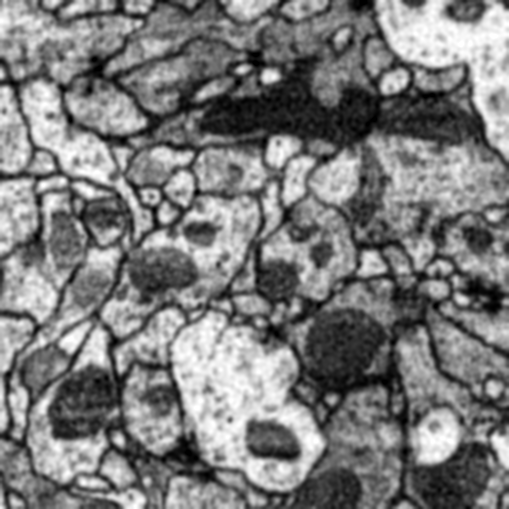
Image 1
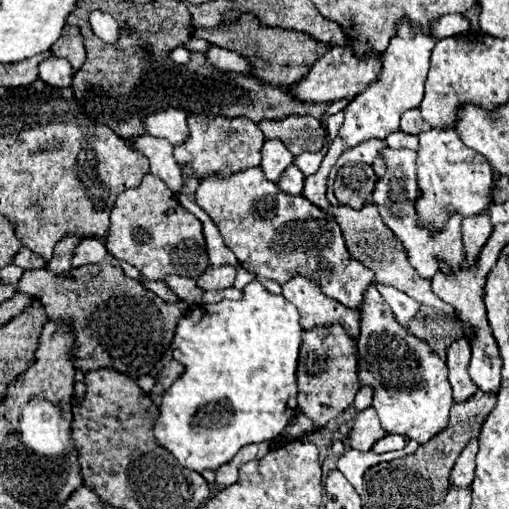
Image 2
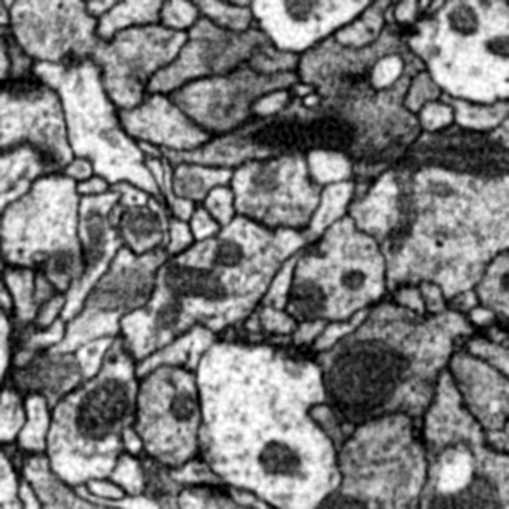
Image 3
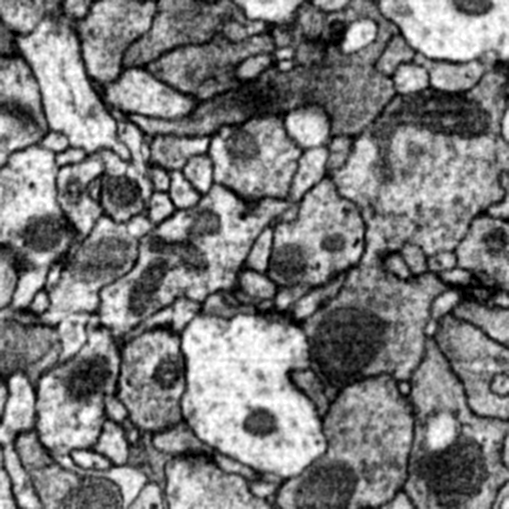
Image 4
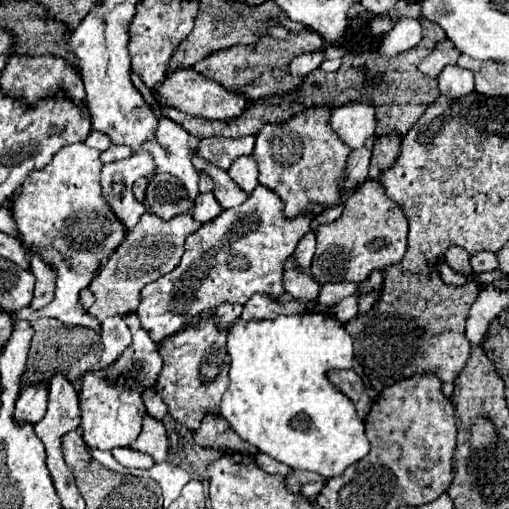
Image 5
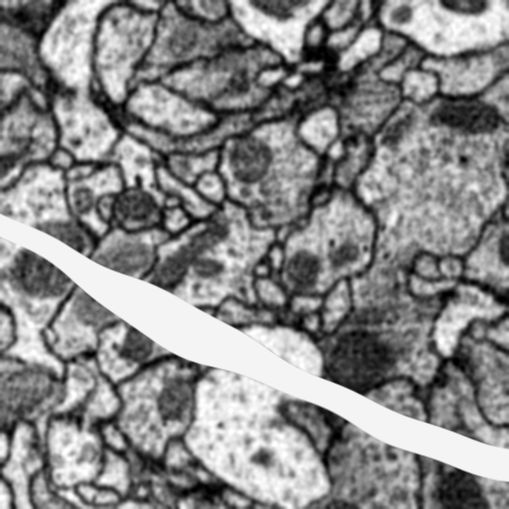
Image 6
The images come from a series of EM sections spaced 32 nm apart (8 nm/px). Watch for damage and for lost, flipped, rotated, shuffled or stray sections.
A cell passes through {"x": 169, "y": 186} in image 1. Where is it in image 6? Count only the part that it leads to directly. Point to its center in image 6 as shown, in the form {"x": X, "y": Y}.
{"x": 211, "y": 187}

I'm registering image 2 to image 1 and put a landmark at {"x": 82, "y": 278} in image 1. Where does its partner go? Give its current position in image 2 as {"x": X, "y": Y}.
{"x": 382, "y": 239}

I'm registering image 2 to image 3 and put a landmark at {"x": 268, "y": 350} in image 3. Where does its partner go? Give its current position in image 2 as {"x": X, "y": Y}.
{"x": 226, "y": 305}

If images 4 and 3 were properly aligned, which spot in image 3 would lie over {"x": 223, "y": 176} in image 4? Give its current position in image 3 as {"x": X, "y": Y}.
{"x": 245, "y": 209}

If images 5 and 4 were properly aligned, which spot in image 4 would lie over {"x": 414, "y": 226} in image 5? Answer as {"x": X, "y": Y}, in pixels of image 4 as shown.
{"x": 370, "y": 226}

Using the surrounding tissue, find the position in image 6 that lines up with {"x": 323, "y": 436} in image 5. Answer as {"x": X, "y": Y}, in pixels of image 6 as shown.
{"x": 287, "y": 472}

